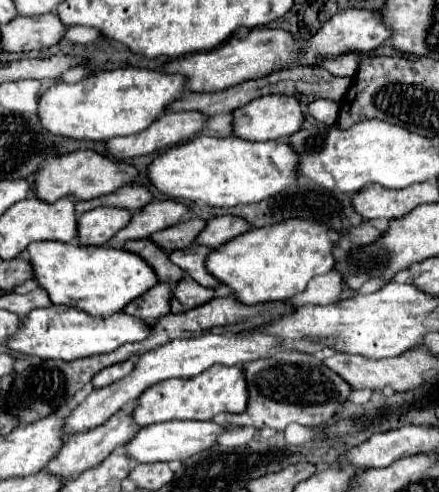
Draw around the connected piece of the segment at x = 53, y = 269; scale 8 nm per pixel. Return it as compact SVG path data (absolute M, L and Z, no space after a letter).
M33 242L27 246L29 252L29 264L33 268L33 278L37 280L39 288L43 288L49 294L49 300L53 304L65 304L75 306L83 310L85 314L91 314L93 318L107 318L119 310L123 310L133 298L147 292L151 286L157 284L155 272L149 268L149 264L139 258L137 254L109 248L109 246L79 246L79 244L65 244L65 242Z

